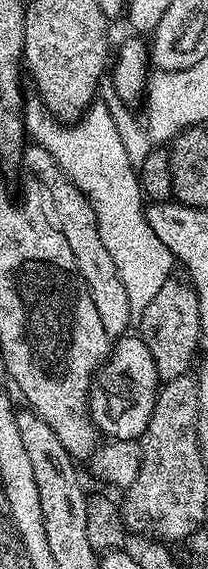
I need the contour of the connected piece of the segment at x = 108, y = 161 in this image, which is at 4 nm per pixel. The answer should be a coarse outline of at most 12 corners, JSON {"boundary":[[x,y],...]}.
{"boundary":[[101,100],[42,145],[86,193],[131,319],[175,273]]}

